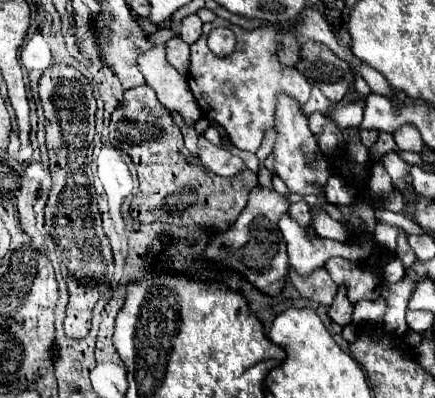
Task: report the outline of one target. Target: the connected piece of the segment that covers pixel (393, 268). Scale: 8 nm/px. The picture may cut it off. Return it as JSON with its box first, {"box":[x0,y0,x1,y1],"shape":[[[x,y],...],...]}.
{"box":[382,259,407,282],"shape":[[[394,259],[383,268],[382,274],[385,282],[394,282],[394,280],[402,280],[402,275],[405,275],[406,271],[407,267],[401,260]]]}

